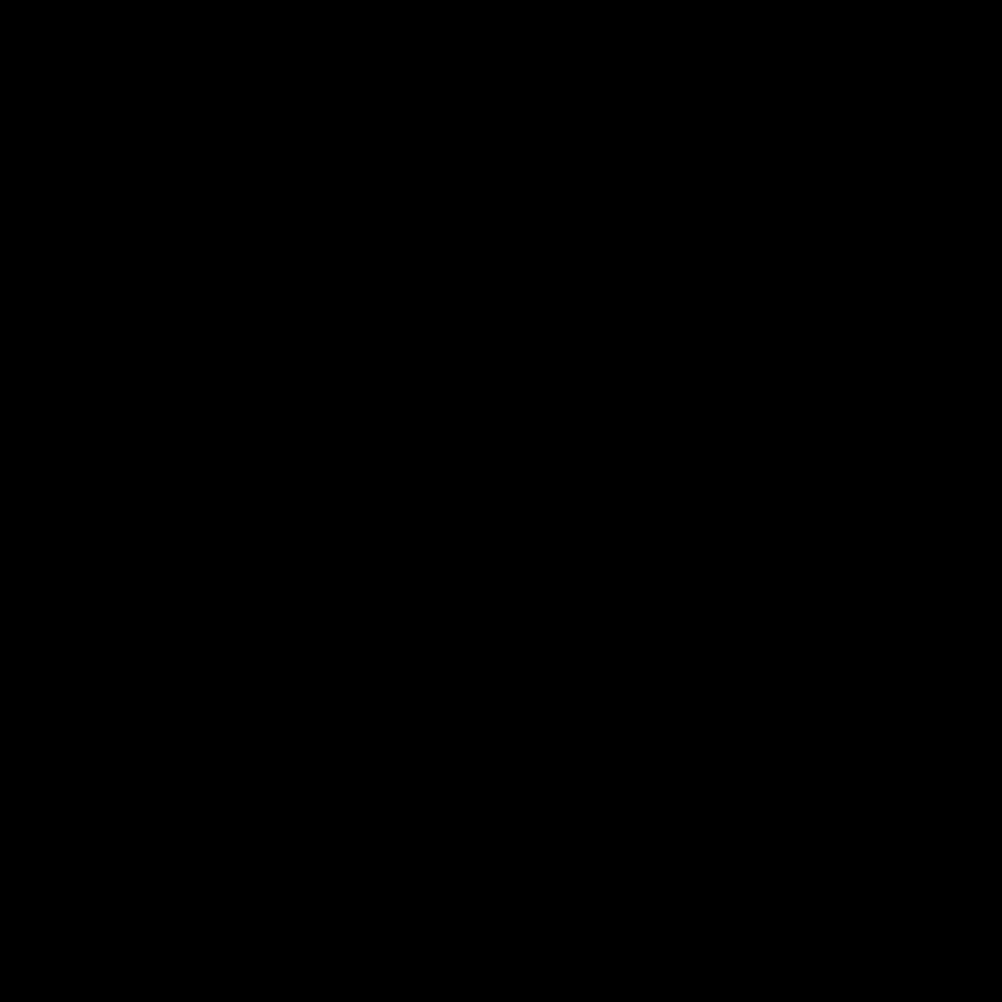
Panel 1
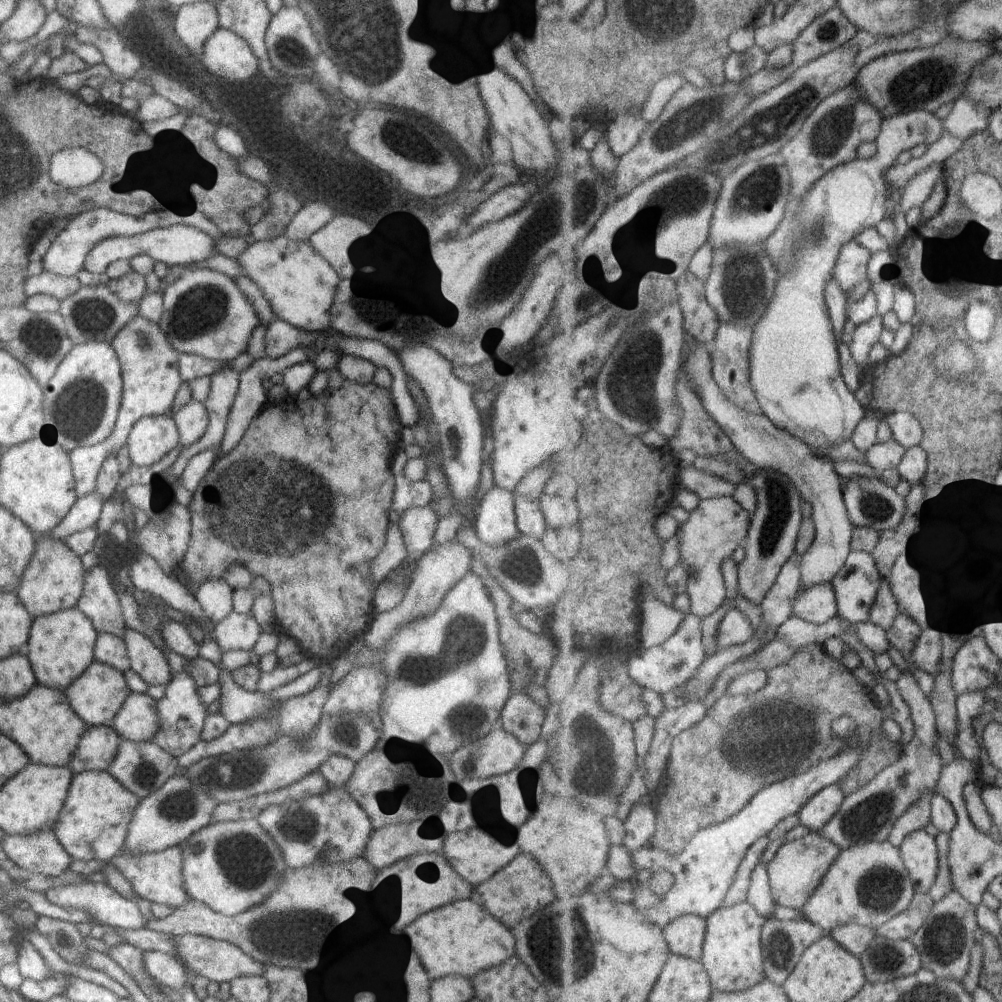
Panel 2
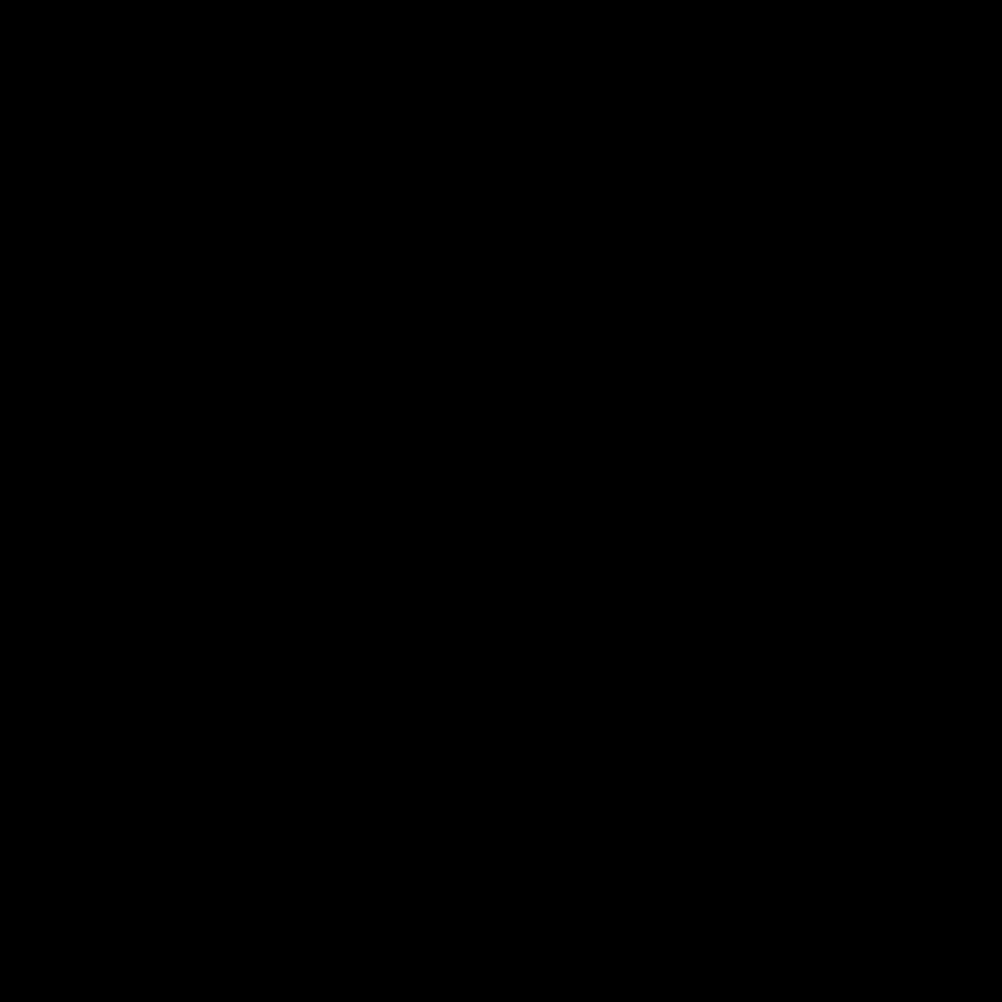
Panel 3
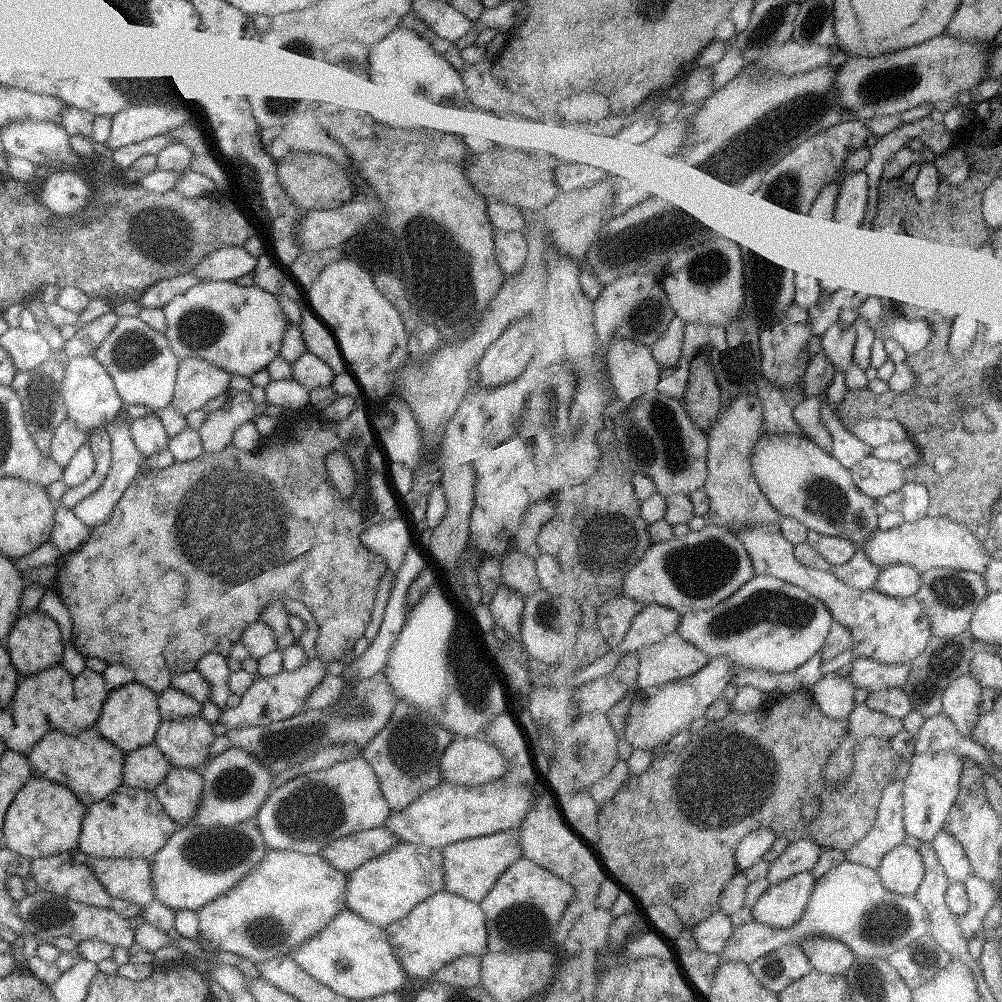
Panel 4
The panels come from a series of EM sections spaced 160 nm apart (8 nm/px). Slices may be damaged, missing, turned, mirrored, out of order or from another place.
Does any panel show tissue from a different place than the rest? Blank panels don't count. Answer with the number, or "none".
none

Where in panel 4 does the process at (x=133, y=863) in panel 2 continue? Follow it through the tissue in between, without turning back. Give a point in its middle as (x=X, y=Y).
(x=129, y=880)

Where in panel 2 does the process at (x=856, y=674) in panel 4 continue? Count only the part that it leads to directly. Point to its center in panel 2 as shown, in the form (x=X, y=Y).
(x=929, y=652)

